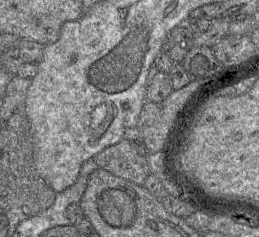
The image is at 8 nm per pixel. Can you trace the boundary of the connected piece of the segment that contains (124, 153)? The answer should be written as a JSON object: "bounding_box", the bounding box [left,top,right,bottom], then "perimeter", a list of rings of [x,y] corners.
{"bounding_box":[93,139,150,185],"perimeter":[[[127,139],[103,149],[93,160],[98,167],[138,185],[143,185],[150,174],[146,157],[139,155]]]}

